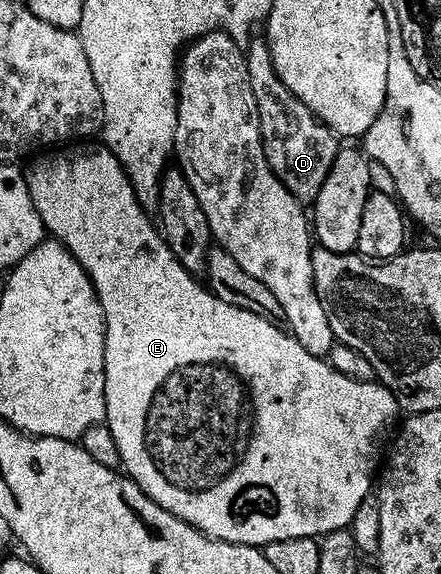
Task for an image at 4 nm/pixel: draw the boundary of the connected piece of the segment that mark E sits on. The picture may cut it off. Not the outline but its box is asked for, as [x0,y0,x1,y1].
[25,144,400,548]

